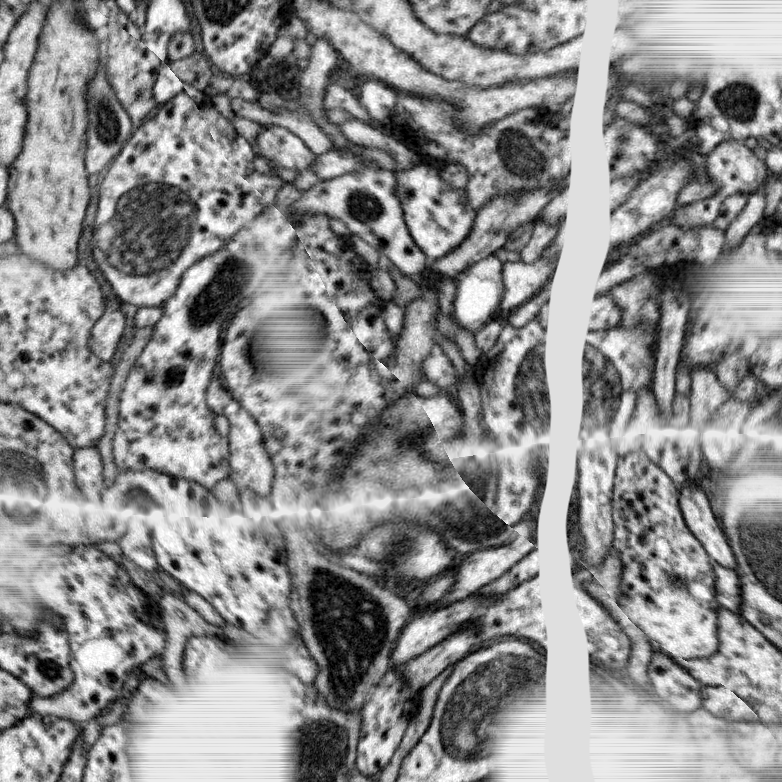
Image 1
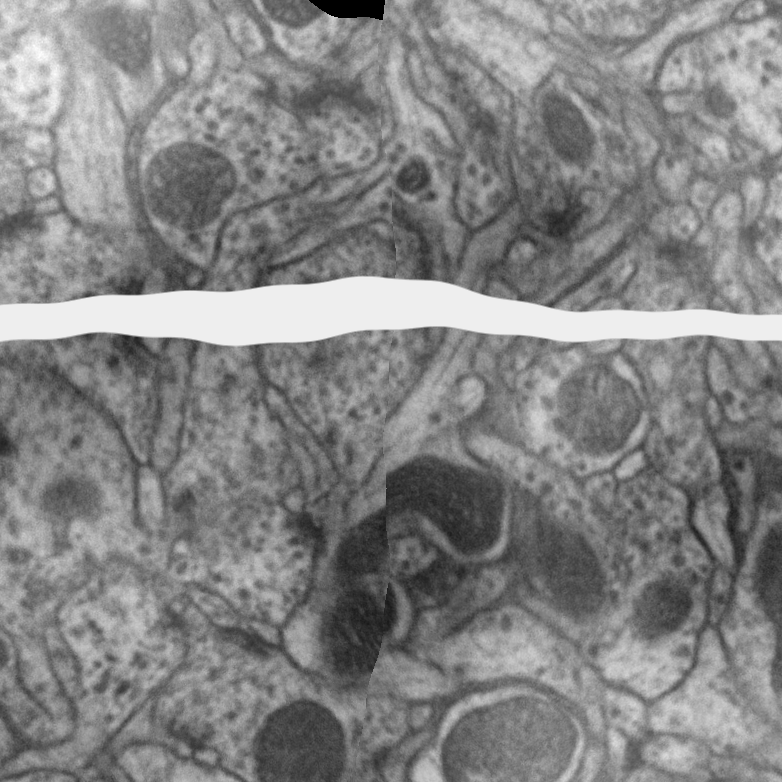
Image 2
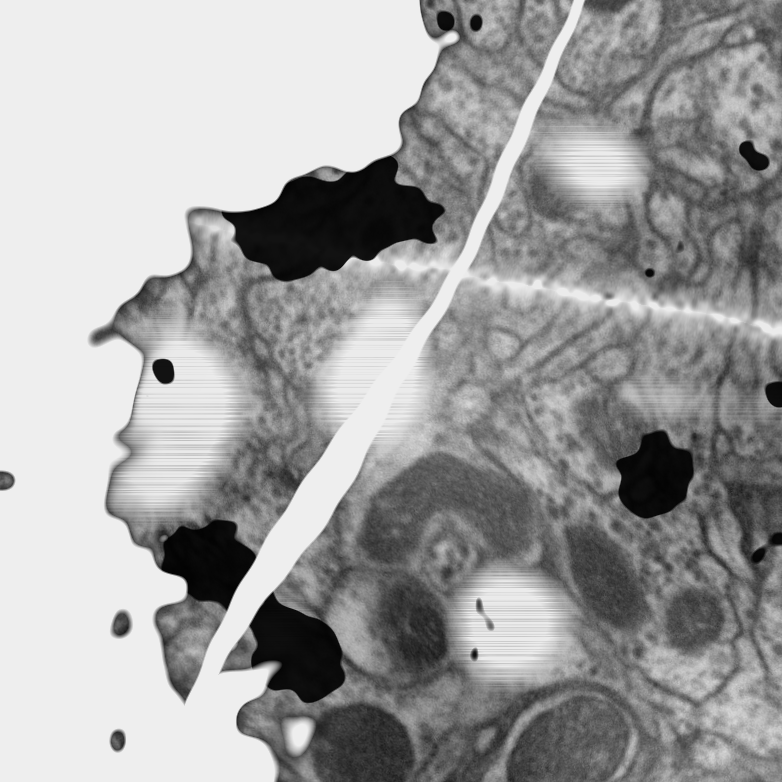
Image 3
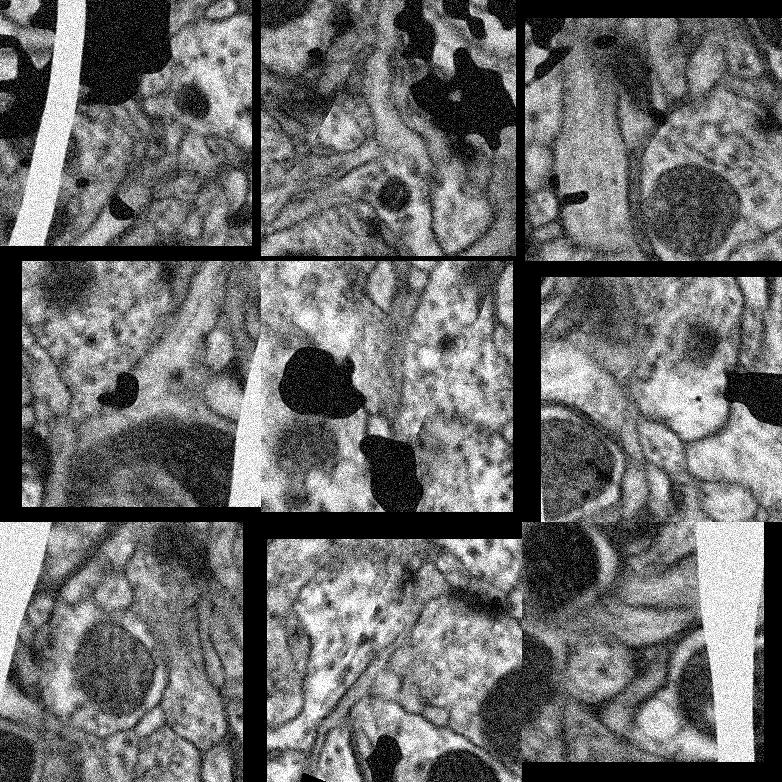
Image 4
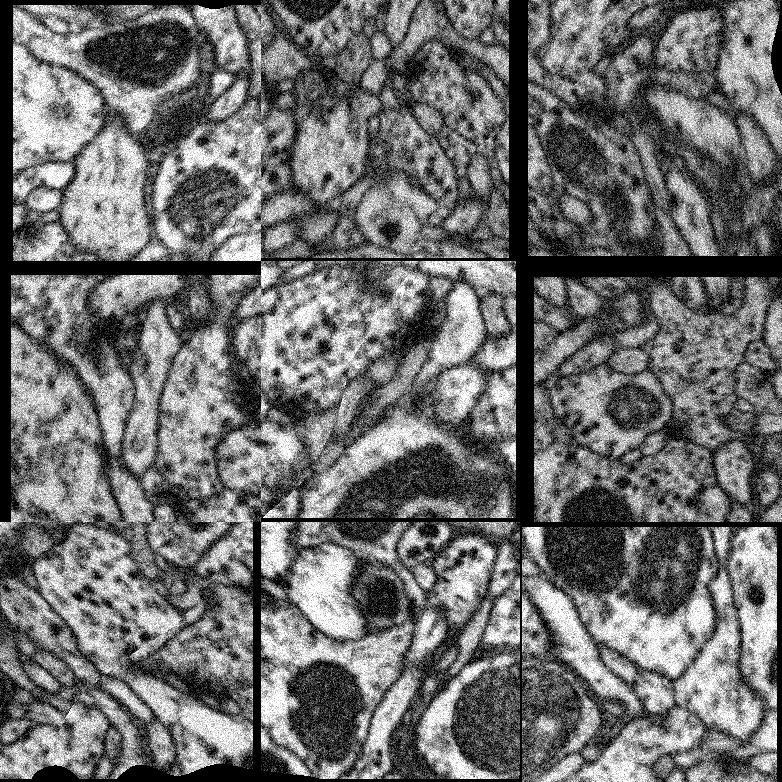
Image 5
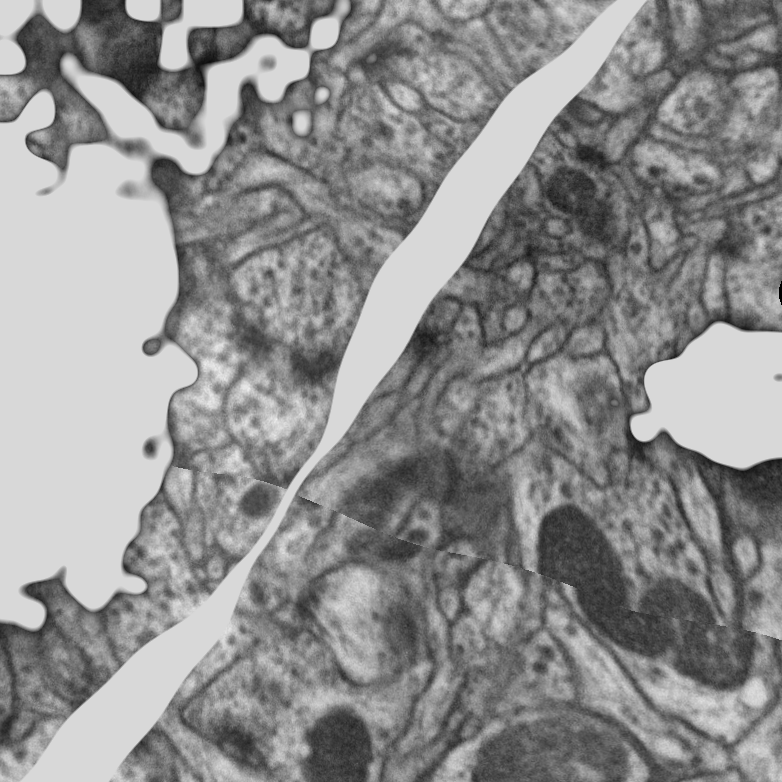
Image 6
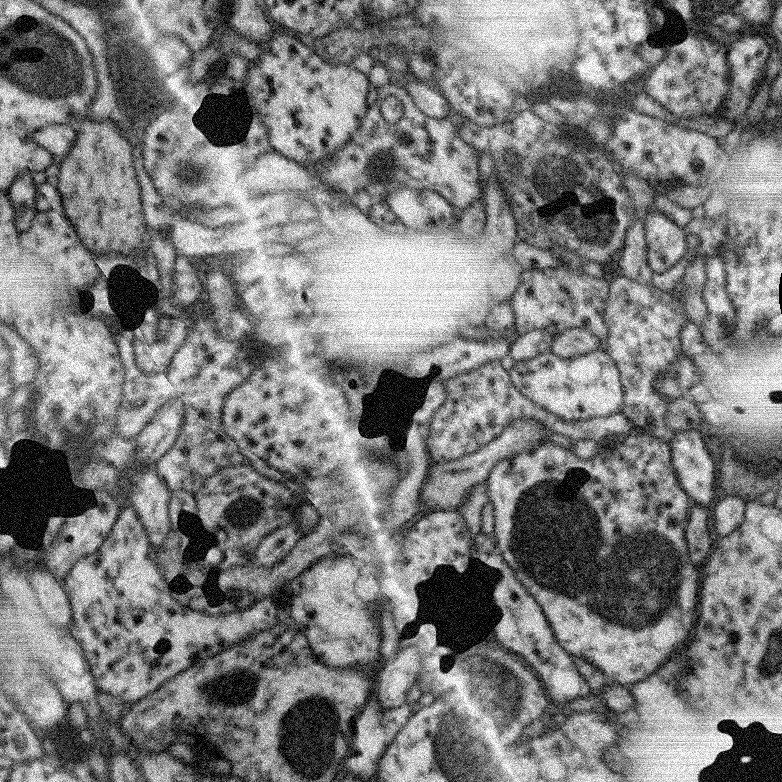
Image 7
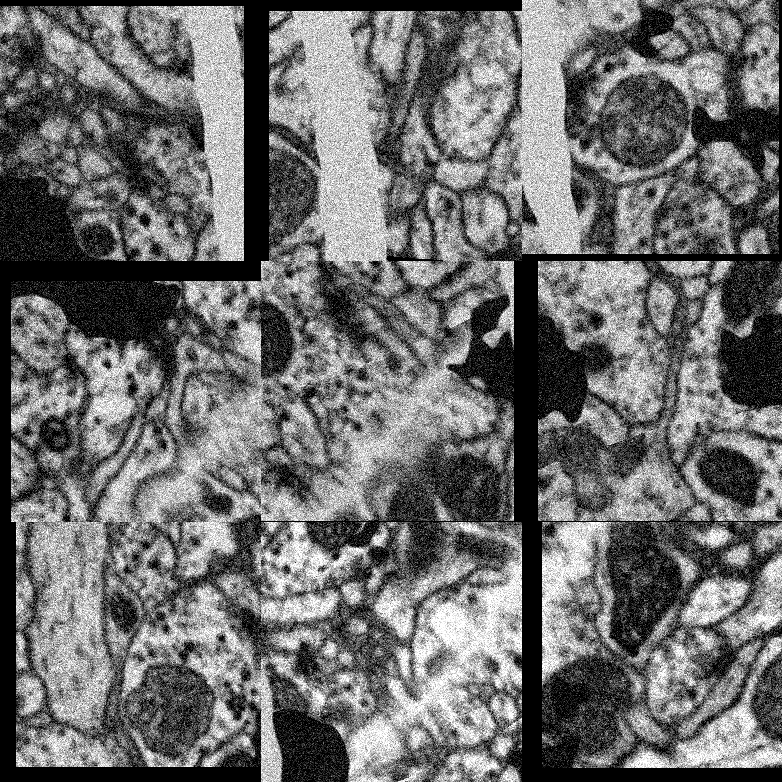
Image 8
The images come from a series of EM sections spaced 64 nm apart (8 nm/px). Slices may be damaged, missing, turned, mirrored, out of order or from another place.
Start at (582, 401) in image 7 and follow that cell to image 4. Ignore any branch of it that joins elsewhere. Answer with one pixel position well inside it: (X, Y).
(97, 673)

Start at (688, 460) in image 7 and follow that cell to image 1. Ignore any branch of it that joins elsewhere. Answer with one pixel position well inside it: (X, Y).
(696, 509)

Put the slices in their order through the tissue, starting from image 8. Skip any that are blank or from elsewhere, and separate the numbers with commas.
8, 1, 4, 2, 3, 5, 6, 7

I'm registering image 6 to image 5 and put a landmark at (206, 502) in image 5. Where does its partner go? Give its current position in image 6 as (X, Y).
(212, 455)

